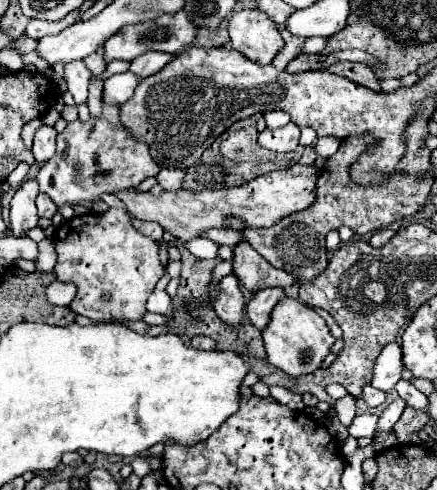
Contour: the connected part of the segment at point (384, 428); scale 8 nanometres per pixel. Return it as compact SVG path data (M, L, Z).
M400 397L394 399L394 401L382 411L382 415L380 415L380 419L378 419L378 425L376 425L376 435L374 435L374 437L378 437L378 435L388 435L388 433L392 431L394 423L400 419L404 407L406 407L406 401L404 401L404 399L400 399Z

